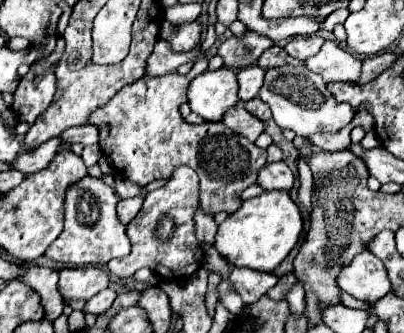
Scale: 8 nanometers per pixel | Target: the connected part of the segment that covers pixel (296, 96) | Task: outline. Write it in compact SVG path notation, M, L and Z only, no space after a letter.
M284 65L284 67L266 69L264 85L258 91L258 97L270 107L278 127L292 129L300 137L308 137L318 131L336 133L354 119L352 107L344 103L336 103L336 99L328 93L326 83L320 79L320 75L312 73L304 65L298 65L298 67Z

